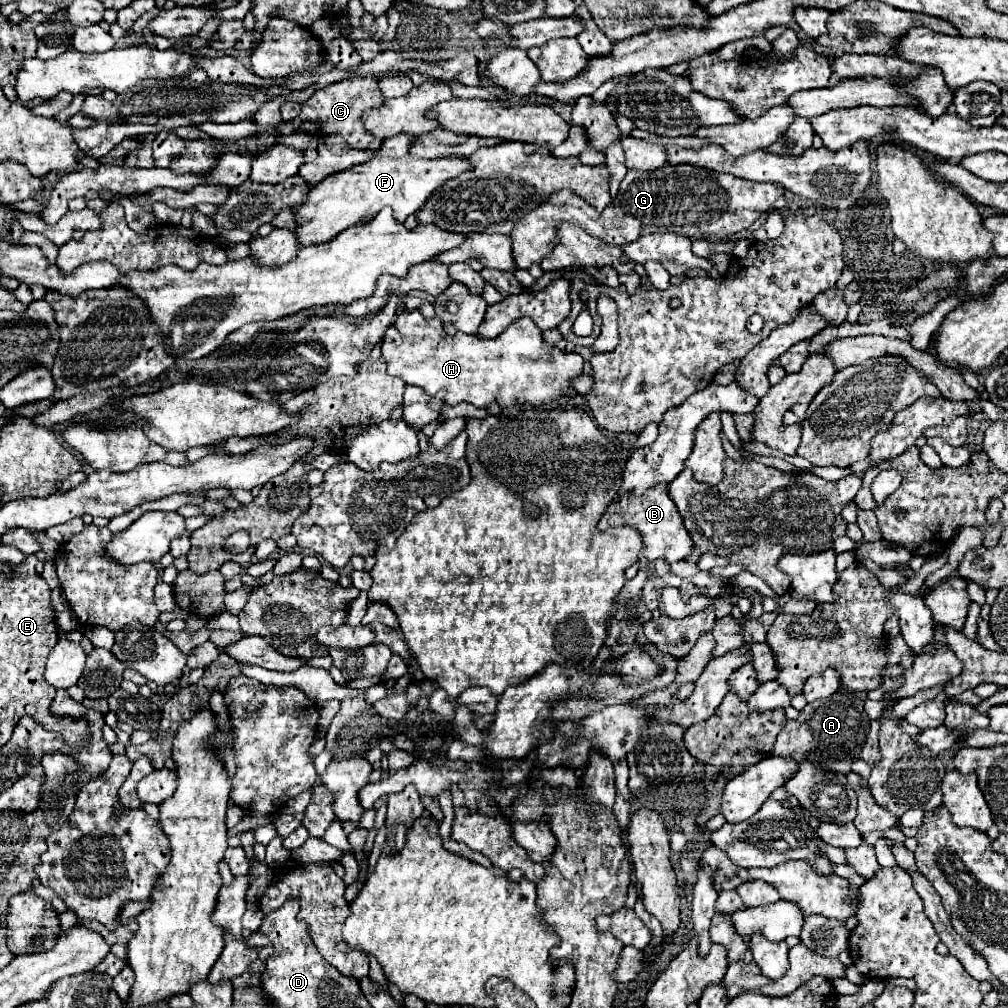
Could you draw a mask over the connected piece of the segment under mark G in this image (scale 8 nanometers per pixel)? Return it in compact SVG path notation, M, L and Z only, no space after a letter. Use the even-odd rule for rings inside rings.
M667 164L651 172L629 170L619 186L617 198L613 198L613 202L601 214L585 200L573 196L569 190L561 190L525 214L525 218L519 218L511 232L513 260L517 268L529 268L533 262L541 262L553 250L553 242L557 240L557 226L561 222L577 224L589 236L605 240L617 248L637 240L641 234L663 230L689 238L705 238L705 234L729 238L751 228L751 224L783 196L783 190L785 188L781 184L757 184L751 180L735 178L731 174L711 172L685 164Z

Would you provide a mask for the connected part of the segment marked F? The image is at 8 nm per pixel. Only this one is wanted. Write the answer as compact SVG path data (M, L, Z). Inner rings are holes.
M407 154L403 158L373 158L365 164L331 174L319 184L311 186L305 202L293 208L293 232L299 238L299 248L329 242L343 230L361 224L361 220L371 220L385 206L393 208L397 222L405 222L407 216L421 208L439 186L451 178L457 178L469 168L469 162L463 158L423 160Z

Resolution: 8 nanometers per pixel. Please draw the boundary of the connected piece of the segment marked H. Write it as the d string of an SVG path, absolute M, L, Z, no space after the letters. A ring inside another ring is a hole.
M419 310L397 316L383 338L381 358L387 362L389 374L403 378L405 384L419 386L431 396L445 390L443 402L447 406L459 402L473 406L489 406L491 402L499 402L499 406L543 406L557 400L563 392L569 392L569 380L583 370L583 358L545 344L531 318L515 320L499 338L481 340L479 336L461 332L449 336L437 316L423 318Z

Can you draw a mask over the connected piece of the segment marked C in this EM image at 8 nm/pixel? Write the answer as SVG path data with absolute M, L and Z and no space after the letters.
M347 78L347 80L341 80L337 84L331 84L327 88L321 88L317 90L303 106L301 114L291 120L291 122L281 122L277 124L277 128L283 132L283 134L291 134L291 132L297 132L297 130L303 130L303 132L309 132L313 136L343 136L347 144L351 144L353 148L357 150L379 150L381 146L381 140L373 138L371 134L365 132L363 128L363 120L361 120L361 114L371 110L371 108L377 108L381 106L385 100L377 88L377 80L375 78Z

